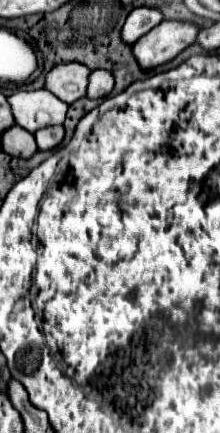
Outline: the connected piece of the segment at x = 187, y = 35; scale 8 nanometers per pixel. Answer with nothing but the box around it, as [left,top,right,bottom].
[132,20,198,70]

